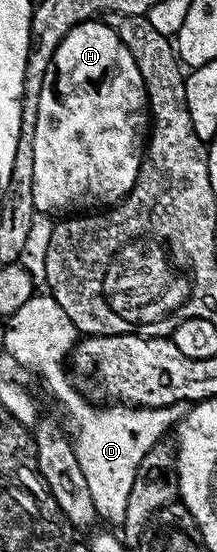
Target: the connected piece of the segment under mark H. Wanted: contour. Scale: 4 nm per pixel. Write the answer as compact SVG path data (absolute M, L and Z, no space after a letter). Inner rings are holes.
M101 19L85 21L76 27L72 27L72 31L68 31L68 35L64 35L60 47L56 47L54 64L51 65L48 80L44 83L44 91L40 91L40 111L36 115L36 131L32 143L32 199L34 200L35 210L47 215L55 215L54 213L60 213L58 215L78 215L83 211L102 211L107 207L117 205L119 201L123 201L132 191L142 166L144 134L148 129L148 117L143 112L146 108L145 81L141 78L140 70L132 57L131 51L128 51L128 47L121 42L117 31L110 26L106 26Z

